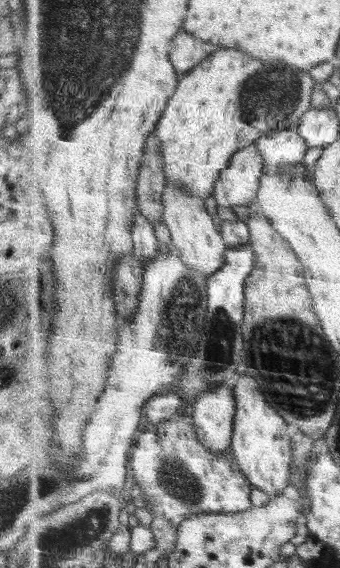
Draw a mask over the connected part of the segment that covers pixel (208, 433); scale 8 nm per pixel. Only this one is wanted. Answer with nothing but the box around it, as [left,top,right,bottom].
[194,383,237,452]

